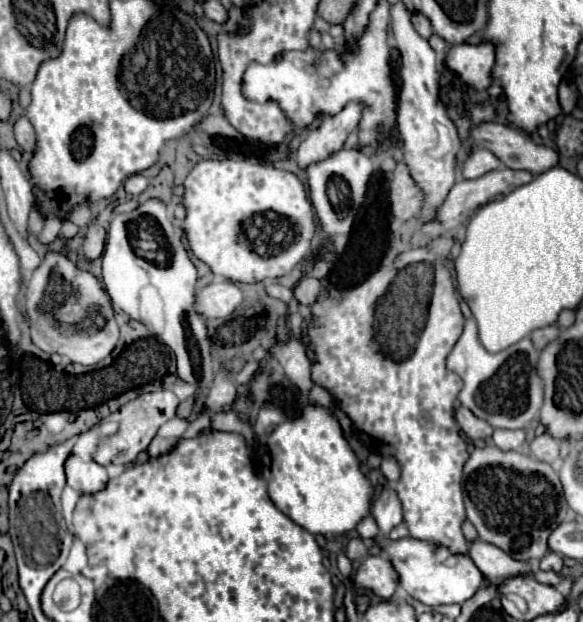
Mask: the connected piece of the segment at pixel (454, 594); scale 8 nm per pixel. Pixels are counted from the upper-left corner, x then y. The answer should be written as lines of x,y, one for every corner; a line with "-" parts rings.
378,536
376,544
380,546
382,554
386,554
388,560
392,562
392,568
398,574
398,584
422,604
428,604
428,606
462,604
468,598
472,598
474,592
484,582
482,572
476,568
470,556
450,554
446,548
436,548
428,542
414,540
414,538
390,540
390,538

